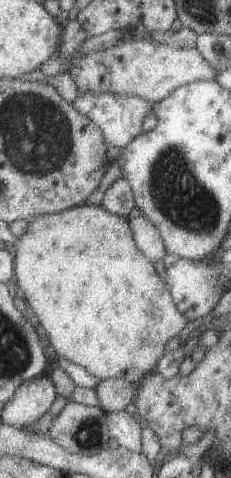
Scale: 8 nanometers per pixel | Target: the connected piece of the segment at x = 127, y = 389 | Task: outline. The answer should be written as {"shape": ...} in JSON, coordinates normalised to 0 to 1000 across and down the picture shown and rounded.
{"shape":[[[459,791],[429,797],[407,820],[424,828],[424,845],[450,862],[519,860],[563,845],[580,833],[580,803],[545,795]]]}

